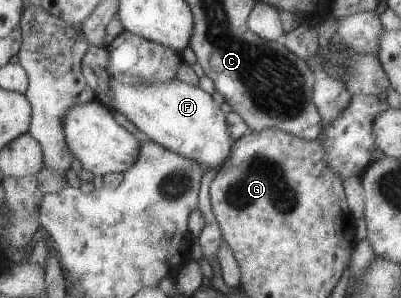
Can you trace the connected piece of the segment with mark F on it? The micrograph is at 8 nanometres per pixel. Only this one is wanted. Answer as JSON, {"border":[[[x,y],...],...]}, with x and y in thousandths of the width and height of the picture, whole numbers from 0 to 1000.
{"border":[[[289,262],[272,265],[269,309],[279,322],[272,366],[309,386],[372,470],[444,523],[484,537],[511,574],[559,550],[581,470],[564,423],[564,389],[524,315],[441,265],[409,282],[334,289],[299,282]]]}

